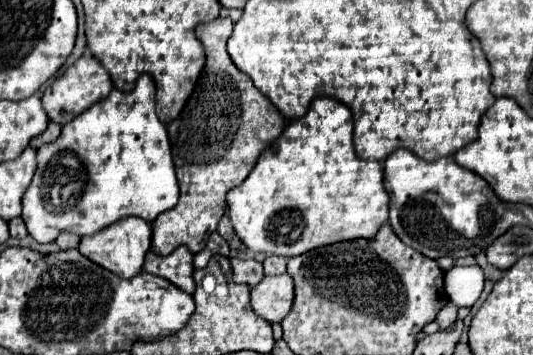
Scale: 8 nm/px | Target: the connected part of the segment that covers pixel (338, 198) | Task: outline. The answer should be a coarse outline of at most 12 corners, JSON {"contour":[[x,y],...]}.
{"contour":[[317,97],[227,195],[251,251],[371,239],[383,167]]}

